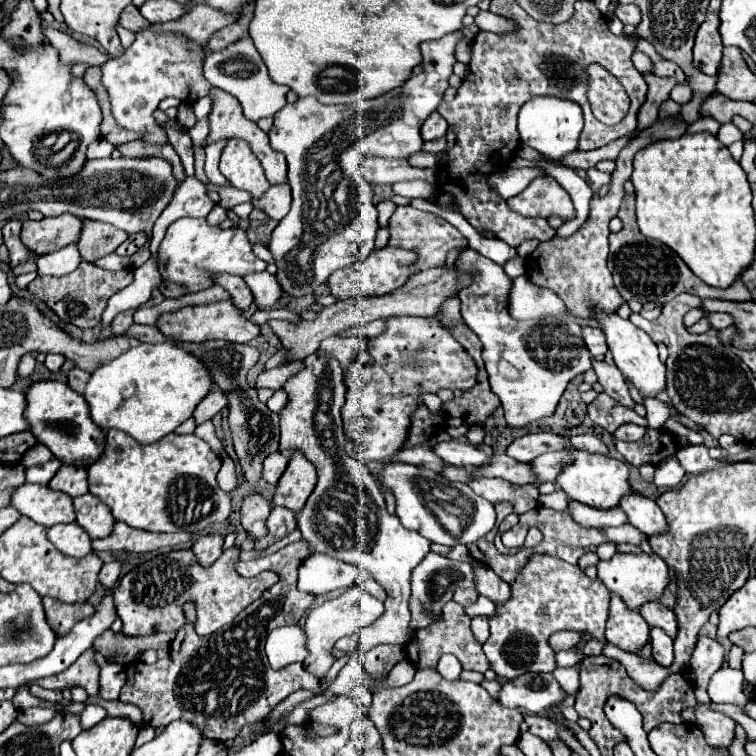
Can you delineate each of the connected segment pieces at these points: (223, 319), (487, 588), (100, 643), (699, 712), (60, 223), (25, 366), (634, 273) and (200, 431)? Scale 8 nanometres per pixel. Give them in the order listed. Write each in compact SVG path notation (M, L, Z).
M231 301L187 307L187 309L181 309L181 311L173 313L173 315L163 315L157 321L157 327L161 329L163 335L169 335L171 339L195 341L195 343L201 343L205 339L223 339L223 341L231 341L231 343L249 343L253 337L257 337L261 333L255 323L251 323L241 313L237 313L237 309L233 307Z
M481 565L481 571L477 571L477 591L481 595L485 595L487 599L491 599L493 603L507 603L511 599L511 587L501 581L497 575L493 575L493 571L485 569L485 565Z
M108 629L94 640L93 647L107 659L115 659L119 663L131 663L139 651L167 647L173 639L175 639L175 633L134 637L126 636L122 632L115 633Z
M707 705L697 707L695 717L709 747L719 751L729 751L735 735L735 721L723 713L711 711Z
M71 213L57 217L43 217L41 221L23 221L21 241L35 253L49 253L57 247L77 243L81 231L81 219Z
M23 355L21 357L21 361L19 361L19 375L23 375L23 377L29 377L31 373L33 373L33 369L35 369L35 357L33 355Z
M625 195L623 205L617 213L623 221L623 229L619 233L611 233L611 253L609 253L609 271L613 275L615 289L621 293L625 301L639 301L639 303L657 303L663 305L671 301L679 293L693 293L697 297L713 297L713 299L731 299L731 301L749 301L751 295L741 279L735 279L731 287L711 287L705 281L701 281L685 263L679 259L679 255L665 247L661 241L647 239L641 235L637 227L635 217L635 195Z
M205 421L205 423L197 425L195 435L201 439L205 439L205 441L211 445L211 449L213 449L217 455L223 455L223 447L221 447L219 439L215 437L215 427L213 427L213 423L211 423L211 421Z

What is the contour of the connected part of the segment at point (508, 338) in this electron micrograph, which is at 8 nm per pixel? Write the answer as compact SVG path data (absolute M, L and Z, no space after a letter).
M465 247L455 263L457 271L471 275L471 285L459 289L461 315L467 327L483 343L483 361L489 373L493 393L503 397L505 419L509 427L525 427L531 421L553 415L567 383L591 367L591 355L585 351L581 339L581 325L573 321L551 319L549 323L517 323L509 319L505 295L509 293L511 279L503 267L483 257L479 251Z

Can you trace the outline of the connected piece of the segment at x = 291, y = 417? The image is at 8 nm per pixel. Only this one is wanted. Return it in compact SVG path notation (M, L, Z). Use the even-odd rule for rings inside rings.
M317 351L313 355L309 355L305 359L305 367L303 371L299 371L297 375L289 377L287 383L283 385L283 389L289 393L289 401L287 407L279 413L279 425L281 425L281 451L283 449L299 449L305 453L305 457L317 467L319 473L319 481L317 487L313 489L313 493L309 495L305 507L297 513L297 521L299 521L299 531L303 535L303 539L313 547L313 551L317 553L325 553L331 555L339 561L347 561L353 563L357 567L363 567L371 573L373 579L377 579L377 583L387 591L387 599L385 599L385 613L377 619L377 623L365 627L357 639L357 649L355 655L363 659L363 655L367 653L367 649L373 649L381 643L397 643L397 645L405 645L411 637L411 611L409 611L409 597L411 597L411 571L423 561L423 557L431 551L431 541L417 535L417 531L409 531L401 525L399 517L395 513L387 511L383 493L377 485L377 481L373 479L373 475L369 473L369 469L365 467L365 463L361 463L359 459L349 457L343 447L345 447L345 433L343 433L343 421L341 421L341 407L345 403L345 383L343 383L343 369L339 367L339 363L329 357L323 351ZM335 481L343 481L347 483L345 491L339 491L333 487Z

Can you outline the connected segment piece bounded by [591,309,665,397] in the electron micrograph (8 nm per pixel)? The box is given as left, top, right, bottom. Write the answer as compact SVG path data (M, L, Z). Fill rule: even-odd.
M595 309L591 313L591 319L601 325L601 331L607 337L607 347L613 353L615 365L621 369L621 373L639 389L639 393L657 397L657 393L665 389L665 365L659 361L657 343L645 331L635 327L629 319L619 317L617 313L607 313L603 309Z

